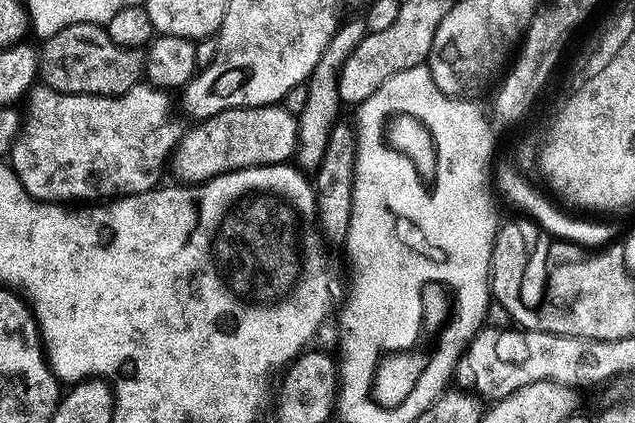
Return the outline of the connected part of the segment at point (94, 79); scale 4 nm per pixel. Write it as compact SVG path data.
M73 24L41 41L38 76L41 83L73 96L122 96L144 76L144 56L139 49L121 48L112 42L105 27Z

